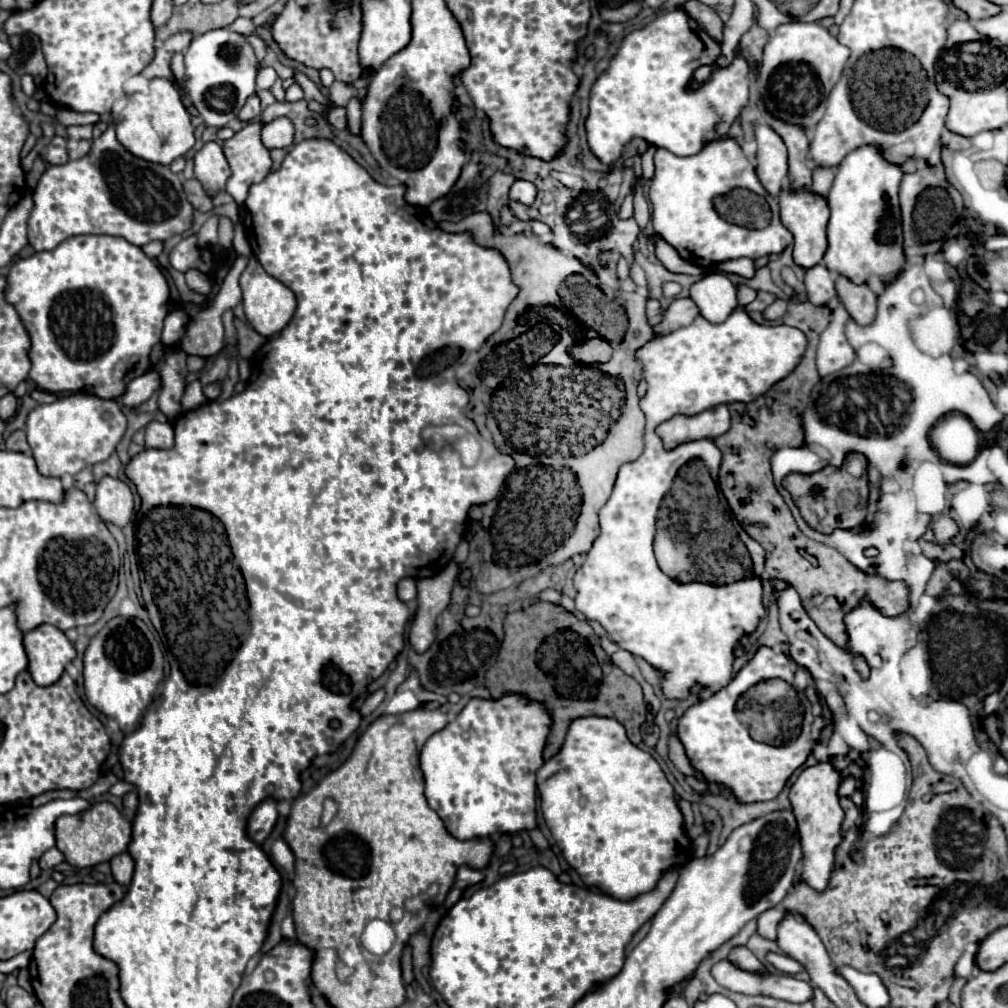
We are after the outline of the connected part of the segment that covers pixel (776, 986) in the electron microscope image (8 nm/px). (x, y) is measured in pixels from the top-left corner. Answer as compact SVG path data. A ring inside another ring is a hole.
M719 960L711 966L711 976L723 988L741 994L759 994L771 996L777 1000L787 1002L807 1002L811 1000L813 988L809 982L795 980L787 974L773 974L773 972L749 972L735 966L729 960Z

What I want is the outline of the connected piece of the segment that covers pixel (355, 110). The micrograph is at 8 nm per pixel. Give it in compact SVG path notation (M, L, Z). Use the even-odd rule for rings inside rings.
M353 98L347 104L347 130L353 136L361 136L361 114L363 114L363 106L357 98Z

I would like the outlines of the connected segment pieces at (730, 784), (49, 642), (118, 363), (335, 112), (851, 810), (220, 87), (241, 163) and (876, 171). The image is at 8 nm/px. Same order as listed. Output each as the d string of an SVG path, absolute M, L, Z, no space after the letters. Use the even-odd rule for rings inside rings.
M761 646L725 688L721 688L709 700L703 700L687 708L685 714L679 718L677 736L685 748L691 766L703 774L705 782L715 782L727 788L739 804L753 804L777 798L789 776L807 762L813 750L815 741L811 738L811 727L815 717L811 711L805 713L801 734L797 740L783 748L751 740L749 730L743 724L739 724L735 714L735 702L747 688L767 678L783 678L791 682L795 670L797 664L789 656Z
M41 624L23 634L23 646L29 660L27 672L39 686L57 682L65 670L65 664L75 658L73 644L51 624Z
M73 236L61 242L53 250L45 252L35 252L29 258L17 260L9 274L7 274L7 288L5 288L5 300L17 310L29 338L31 338L31 348L29 348L29 360L31 360L31 370L29 370L29 380L37 384L39 390L45 392L91 392L97 394L99 398L117 398L123 394L123 388L137 376L145 374L149 370L149 352L153 344L161 340L161 330L163 330L163 320L169 314L169 284L161 272L161 268L139 248L127 242L125 238L117 236Z
M337 106L337 108L329 110L329 114L327 114L327 122L329 122L333 128L343 130L343 128L345 128L345 108Z
M841 798L841 808L845 810L845 820L843 820L843 832L851 830L853 824L857 822L859 818L859 810L855 808L855 804L849 800L849 798Z
M209 30L205 34L199 34L191 40L187 52L185 52L185 88L199 110L201 118L207 126L223 128L229 120L237 116L237 112L243 108L247 98L255 92L255 76L259 70L259 60L251 48L251 44L245 40L245 36L229 30ZM227 46L241 46L241 54L221 54Z
M249 122L231 140L223 142L223 152L233 172L227 180L227 192L237 204L243 204L249 186L261 182L271 170L271 154L263 146L259 130L261 122Z
M863 146L845 156L845 160L835 172L833 188L827 196L827 202L831 208L831 218L827 226L829 248L823 256L823 266L827 270L845 274L845 278L849 278L851 282L865 282L865 284L869 282L871 276L879 278L881 282L887 282L889 278L897 278L897 274L903 270L903 264L905 264L901 208L899 208L899 196L897 196L901 178L903 178L901 168L885 162L877 146Z

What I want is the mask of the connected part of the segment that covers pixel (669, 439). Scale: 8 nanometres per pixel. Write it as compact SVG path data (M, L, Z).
M721 404L695 416L677 414L669 422L661 422L661 426L657 426L657 436L661 442L665 442L665 450L673 450L673 446L679 446L681 442L693 442L697 438L715 440L717 436L725 434L729 426L729 410L725 404Z

